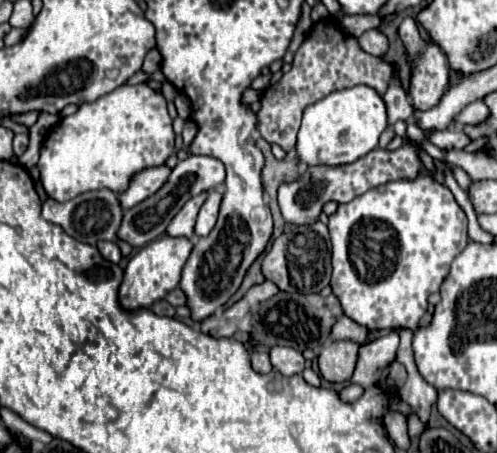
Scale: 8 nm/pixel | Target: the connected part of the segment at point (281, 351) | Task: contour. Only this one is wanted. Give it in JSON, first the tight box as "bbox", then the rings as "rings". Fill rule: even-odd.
{"bbox":[270,346,304,376],"rings":[[[274,346],[270,350],[270,362],[274,370],[278,370],[284,376],[302,374],[304,370],[304,356],[298,350],[286,348],[286,346]]]}

